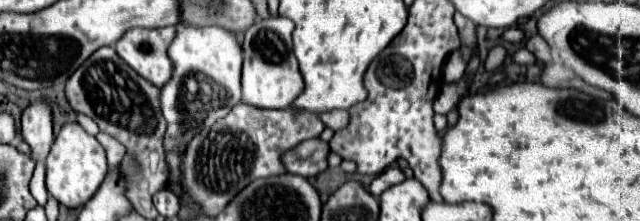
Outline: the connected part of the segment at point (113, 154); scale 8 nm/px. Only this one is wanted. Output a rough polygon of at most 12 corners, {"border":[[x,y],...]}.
{"border":[[104,132],[96,140],[104,146],[110,166],[124,158],[124,146]]}

